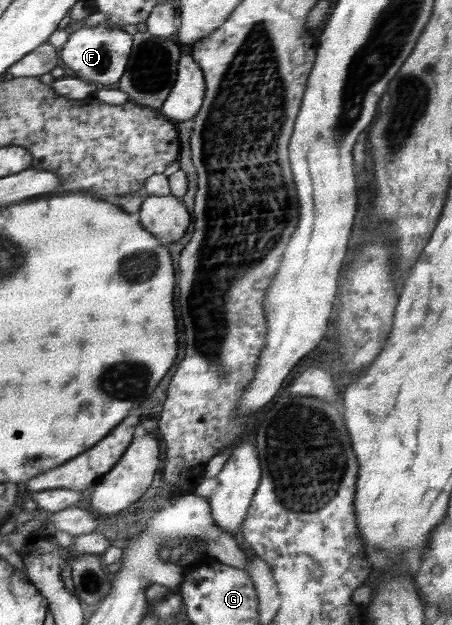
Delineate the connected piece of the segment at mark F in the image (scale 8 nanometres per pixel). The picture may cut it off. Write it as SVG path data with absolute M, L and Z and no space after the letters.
M95 26L74 31L68 41L60 48L60 54L64 54L62 66L70 70L71 75L80 76L88 82L98 84L98 88L106 89L115 86L128 64L128 57L132 52L133 38L128 32L116 28L104 28Z

